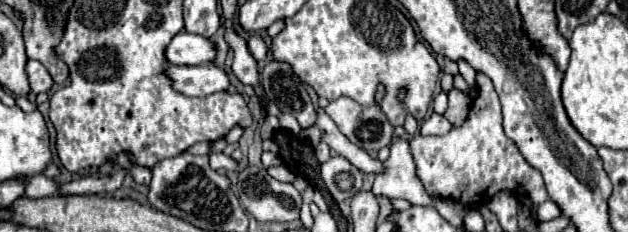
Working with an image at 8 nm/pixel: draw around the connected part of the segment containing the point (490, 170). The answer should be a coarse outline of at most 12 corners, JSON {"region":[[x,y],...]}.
{"region":[[478,72],[462,126],[410,138],[430,196],[464,208],[500,190],[548,200]]}

